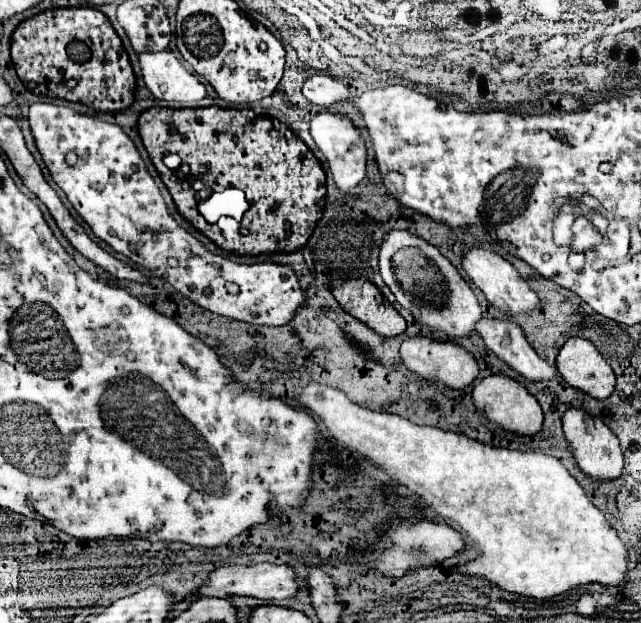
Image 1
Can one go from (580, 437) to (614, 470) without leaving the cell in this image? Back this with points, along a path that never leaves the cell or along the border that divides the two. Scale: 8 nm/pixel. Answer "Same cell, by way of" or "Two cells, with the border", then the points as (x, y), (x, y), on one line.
Same cell, by way of (604, 467)

